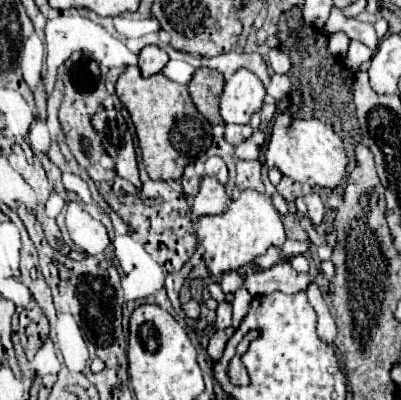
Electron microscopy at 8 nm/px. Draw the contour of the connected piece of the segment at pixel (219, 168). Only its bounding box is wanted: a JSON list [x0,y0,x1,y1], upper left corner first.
[206,157,228,185]

